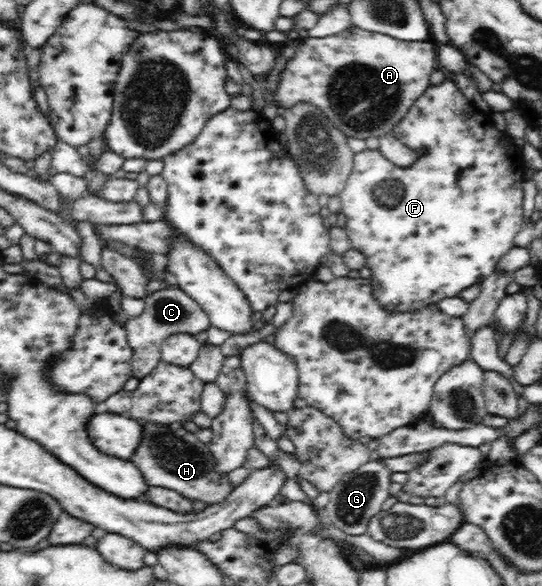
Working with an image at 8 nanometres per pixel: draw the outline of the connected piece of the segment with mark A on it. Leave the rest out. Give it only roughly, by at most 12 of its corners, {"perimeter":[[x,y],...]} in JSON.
{"perimeter":[[351,26],[295,42],[266,102],[345,135],[393,132],[430,88],[432,39]]}

